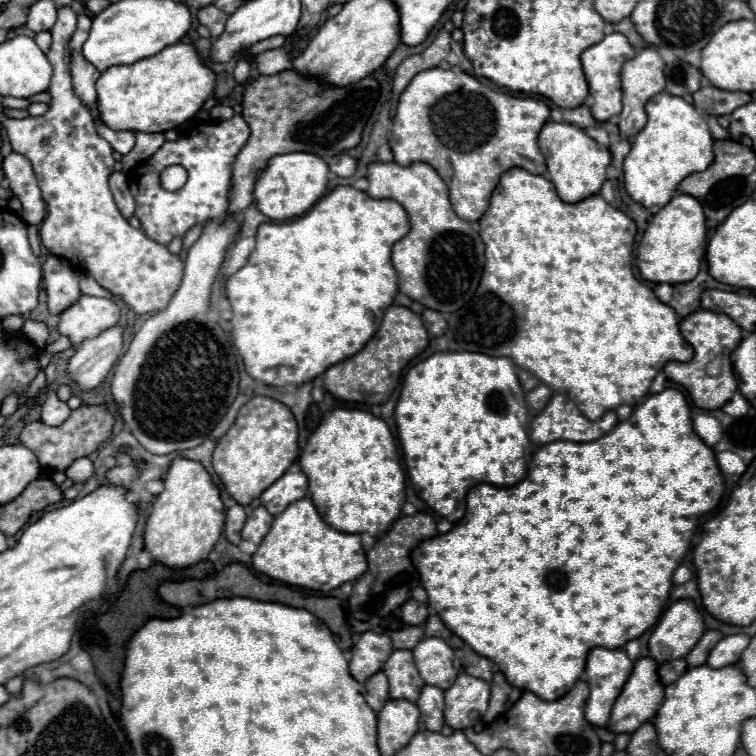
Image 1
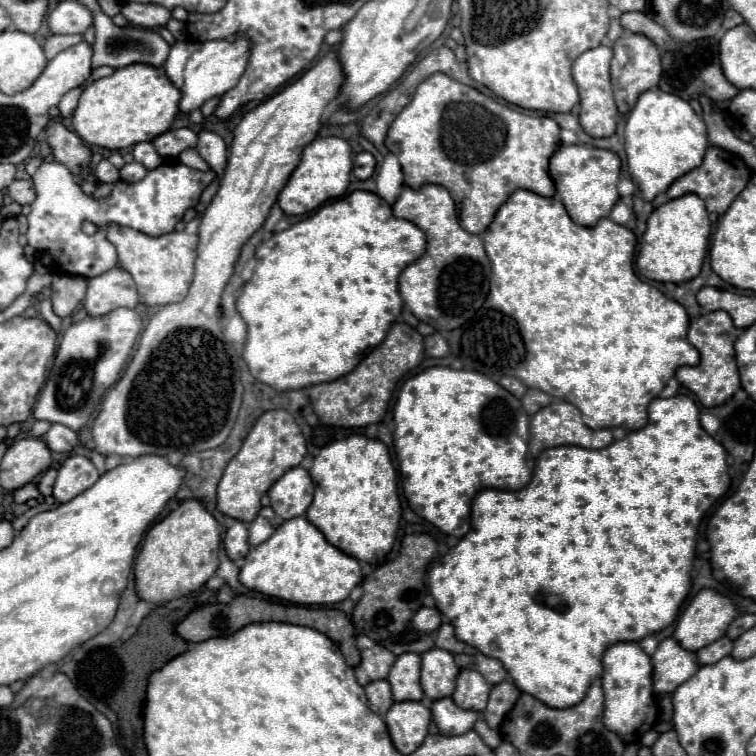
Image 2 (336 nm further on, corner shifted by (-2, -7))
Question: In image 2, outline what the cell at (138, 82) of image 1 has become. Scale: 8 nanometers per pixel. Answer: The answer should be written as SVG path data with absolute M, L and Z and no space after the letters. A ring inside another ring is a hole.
M135 63L89 83L79 97L71 123L75 133L87 145L119 151L165 133L177 115L177 99L181 99L181 95L177 95L177 87L165 79L161 69Z

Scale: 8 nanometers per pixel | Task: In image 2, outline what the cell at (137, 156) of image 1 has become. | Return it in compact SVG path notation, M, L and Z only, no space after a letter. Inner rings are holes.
M171 129L155 137L153 145L161 157L177 157L181 151L197 145L197 133L191 129Z

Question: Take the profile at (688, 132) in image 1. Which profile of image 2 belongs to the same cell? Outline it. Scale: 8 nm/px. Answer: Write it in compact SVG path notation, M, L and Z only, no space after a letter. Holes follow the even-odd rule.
M643 91L635 103L635 107L627 115L625 125L625 153L627 153L627 167L631 179L639 185L645 201L653 201L659 193L665 193L669 185L685 175L685 171L691 171L693 167L701 165L701 159L705 157L705 151L709 147L707 141L707 127L705 121L693 111L693 107L683 101L681 97L665 91Z

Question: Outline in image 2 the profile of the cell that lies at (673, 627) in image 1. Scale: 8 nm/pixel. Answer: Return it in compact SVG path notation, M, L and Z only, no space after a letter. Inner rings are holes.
M701 589L679 617L673 637L687 651L699 651L723 637L735 617L737 607L729 597L715 589Z

